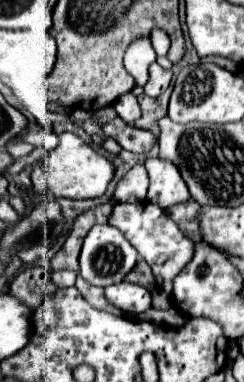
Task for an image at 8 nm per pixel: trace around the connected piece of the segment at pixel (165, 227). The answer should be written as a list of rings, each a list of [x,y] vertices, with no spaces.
[[[119,202],[113,206],[109,224],[113,224],[117,230],[121,230],[121,234],[129,240],[129,244],[151,266],[157,286],[163,292],[171,294],[173,278],[181,272],[183,264],[187,264],[187,260],[191,260],[191,244],[193,242],[179,232],[177,224],[173,224],[173,220],[165,214],[165,210],[161,210],[157,204],[151,204],[151,202],[137,202],[137,204]]]

